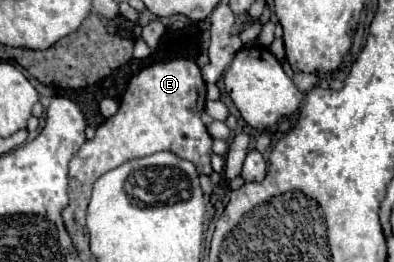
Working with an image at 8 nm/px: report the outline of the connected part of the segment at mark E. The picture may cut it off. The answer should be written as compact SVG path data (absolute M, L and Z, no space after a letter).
M170 60L140 70L128 84L120 110L98 126L94 140L84 142L78 154L70 160L70 210L76 228L86 234L86 206L92 184L108 170L126 160L142 158L160 150L172 150L180 158L190 160L200 174L212 174L212 136L204 128L200 114L204 112L206 84L194 60Z

